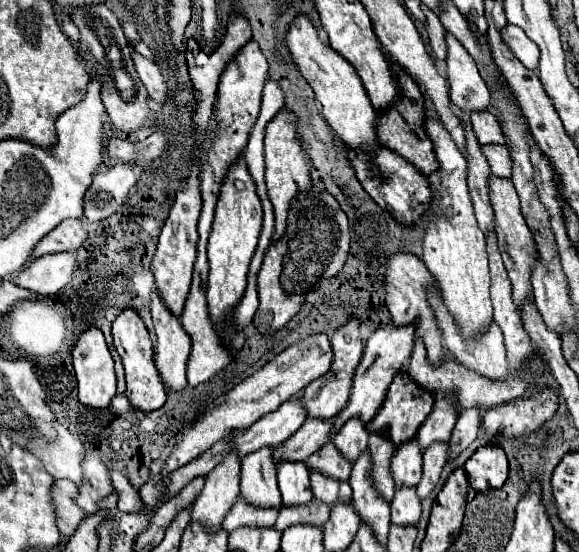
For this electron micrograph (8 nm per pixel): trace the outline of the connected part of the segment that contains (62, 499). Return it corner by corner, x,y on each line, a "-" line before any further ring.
55,480
51,486
53,508
57,516
57,528
63,536
73,536
79,522
85,518
85,512
75,504
73,496
77,494
77,486
71,480

